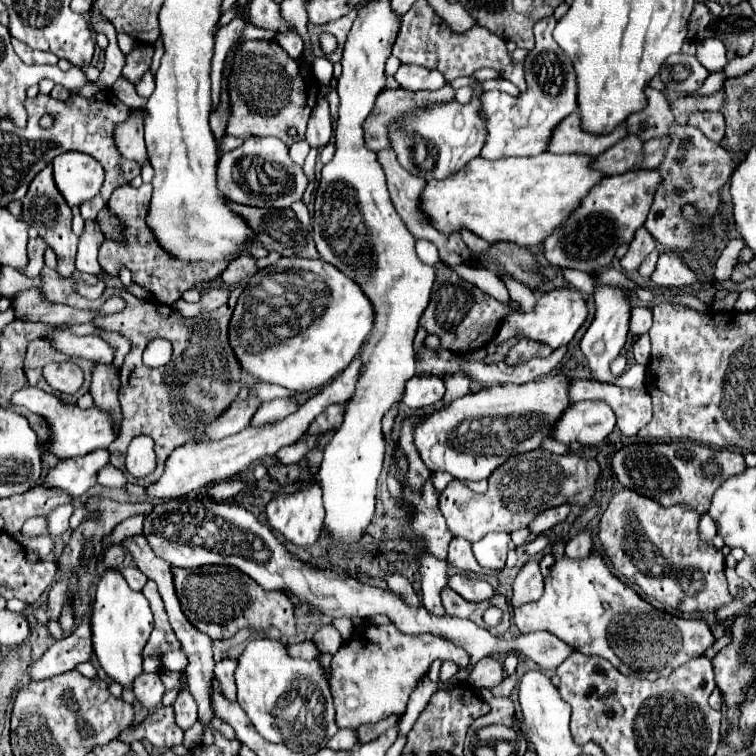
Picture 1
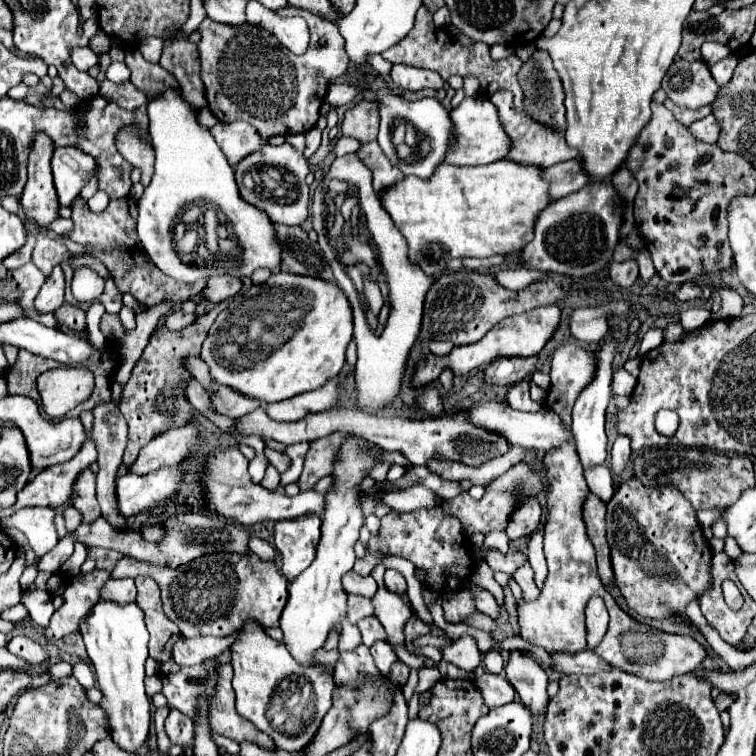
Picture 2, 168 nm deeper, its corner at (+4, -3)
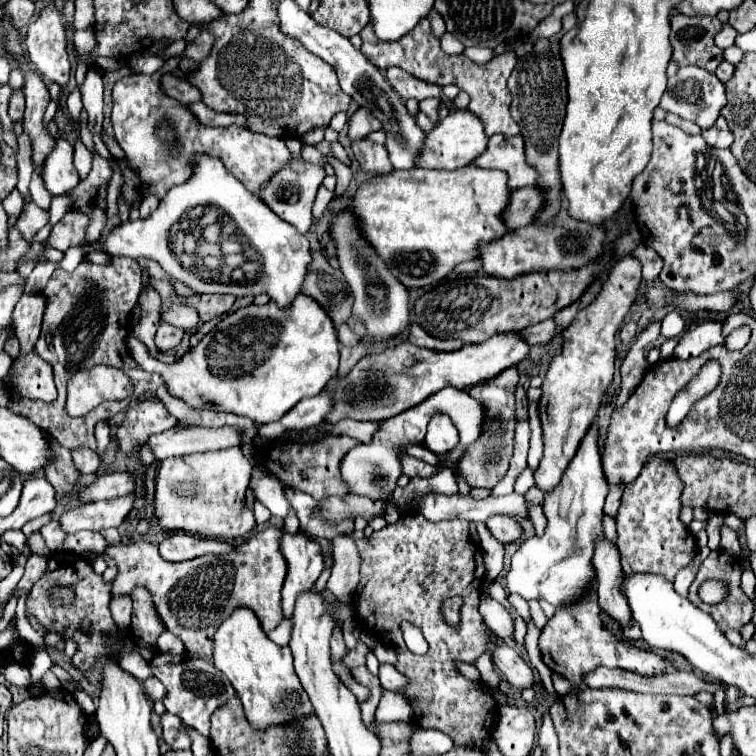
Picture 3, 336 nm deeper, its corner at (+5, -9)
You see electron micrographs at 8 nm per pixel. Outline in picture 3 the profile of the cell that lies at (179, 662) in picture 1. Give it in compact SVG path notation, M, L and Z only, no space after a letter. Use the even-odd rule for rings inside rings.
M282 621L274 631L268 633L268 637L276 641L278 645L286 645L288 643L288 621Z

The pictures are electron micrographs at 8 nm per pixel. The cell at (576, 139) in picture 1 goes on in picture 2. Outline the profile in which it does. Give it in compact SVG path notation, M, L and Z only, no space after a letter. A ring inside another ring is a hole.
M497 91L491 95L491 101L493 105L497 105L497 111L499 111L499 121L505 129L505 133L509 135L511 139L511 147L509 147L509 153L505 155L507 161L513 161L513 163L521 163L521 165L535 165L535 167L549 167L549 165L555 165L555 163L561 163L561 161L569 161L569 159L575 159L577 157L577 149L569 147L565 143L565 137L563 133L559 131L551 131L539 123L535 123L533 119L529 119L525 113L517 113L513 109L513 95L511 91Z

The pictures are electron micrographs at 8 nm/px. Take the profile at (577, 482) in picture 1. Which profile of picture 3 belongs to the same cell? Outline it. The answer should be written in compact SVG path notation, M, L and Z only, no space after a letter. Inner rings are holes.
M604 537L596 541L592 559L598 573L598 603L602 611L620 621L622 627L630 625L630 607L622 593L622 567L618 549Z

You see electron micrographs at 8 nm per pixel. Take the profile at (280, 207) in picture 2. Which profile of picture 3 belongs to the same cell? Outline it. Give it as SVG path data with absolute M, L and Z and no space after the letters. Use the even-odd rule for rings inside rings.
M286 139L286 147L288 147L288 151L290 151L290 155L292 155L290 163L288 163L286 167L282 167L280 171L276 171L276 173L272 175L272 179L270 179L266 185L260 187L258 195L260 195L260 199L262 199L282 221L294 225L300 233L308 233L308 231L310 231L310 225L312 225L312 205L314 205L314 197L316 197L318 185L320 185L322 179L324 179L324 169L318 167L318 165L312 165L312 163L308 163L308 161L304 161L304 159L300 157L302 145L300 145L298 139ZM292 187L294 187L294 199L292 199ZM296 189L298 189L298 193L296 193ZM296 195L304 195L304 197L296 197ZM300 205L302 205L302 207L310 207L310 209L300 209Z

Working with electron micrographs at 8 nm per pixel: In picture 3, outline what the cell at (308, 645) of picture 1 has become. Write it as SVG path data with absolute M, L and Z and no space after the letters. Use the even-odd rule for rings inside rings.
M358 641L358 645L356 645L348 655L344 655L344 657L342 657L342 665L346 665L348 669L364 665L364 663L366 663L366 661L364 661L364 655L366 655L366 651L368 651L368 649L370 649L368 645L364 645L362 641Z

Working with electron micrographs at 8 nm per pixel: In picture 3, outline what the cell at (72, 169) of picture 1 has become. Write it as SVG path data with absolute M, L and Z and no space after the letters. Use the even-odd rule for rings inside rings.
M56 139L56 147L48 155L48 159L44 163L44 171L42 171L44 187L48 189L50 195L70 193L80 183L72 157L74 157L72 143L68 143L64 139Z

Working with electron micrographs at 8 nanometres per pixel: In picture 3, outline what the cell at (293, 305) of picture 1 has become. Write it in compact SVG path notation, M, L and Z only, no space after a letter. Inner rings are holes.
M296 295L288 307L278 307L272 299L266 305L248 305L222 317L222 321L204 339L192 347L178 363L166 365L148 353L148 347L134 335L128 337L128 351L144 371L156 371L168 383L172 395L184 399L196 409L214 409L236 413L258 425L278 421L290 407L304 397L318 395L338 371L340 343L330 315L308 295Z

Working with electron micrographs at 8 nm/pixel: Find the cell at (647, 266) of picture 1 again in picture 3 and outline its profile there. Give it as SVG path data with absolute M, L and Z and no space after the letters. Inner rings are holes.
M640 243L632 255L642 263L642 279L652 283L654 279L658 279L660 269L662 269L662 259L656 255L656 251L652 251L650 247L646 247L644 243Z

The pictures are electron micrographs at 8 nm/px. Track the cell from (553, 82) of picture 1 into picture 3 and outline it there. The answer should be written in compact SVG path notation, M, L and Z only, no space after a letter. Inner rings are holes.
M454 109L448 113L448 117L444 121L440 121L426 139L424 151L418 159L418 167L424 169L446 169L446 171L454 171L454 169L462 169L466 165L472 165L476 157L480 157L486 147L488 147L488 135L484 133L484 123L480 121L480 117L468 109L460 111Z

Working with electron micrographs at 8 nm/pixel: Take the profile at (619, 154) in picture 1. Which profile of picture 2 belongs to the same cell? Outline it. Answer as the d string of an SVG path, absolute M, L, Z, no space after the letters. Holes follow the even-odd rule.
M579 159L557 163L549 169L541 171L541 177L549 183L549 199L557 201L569 193L577 193L581 187L589 183L587 175L581 169Z

